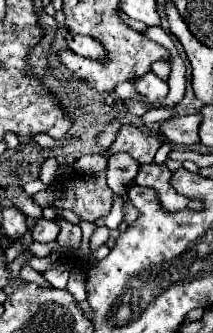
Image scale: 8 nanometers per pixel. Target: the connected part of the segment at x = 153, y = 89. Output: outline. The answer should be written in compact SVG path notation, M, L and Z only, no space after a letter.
M148 72L146 76L142 76L142 80L136 80L136 90L146 96L150 102L158 102L164 100L168 94L168 84L164 80L160 80L154 72Z

